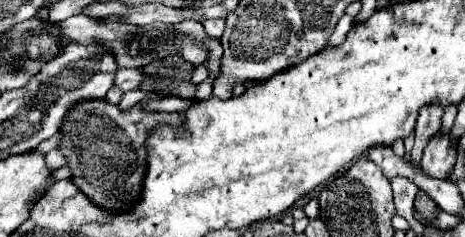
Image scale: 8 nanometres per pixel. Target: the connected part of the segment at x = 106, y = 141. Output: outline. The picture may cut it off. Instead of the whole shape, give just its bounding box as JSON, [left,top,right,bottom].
[59,98,183,212]

